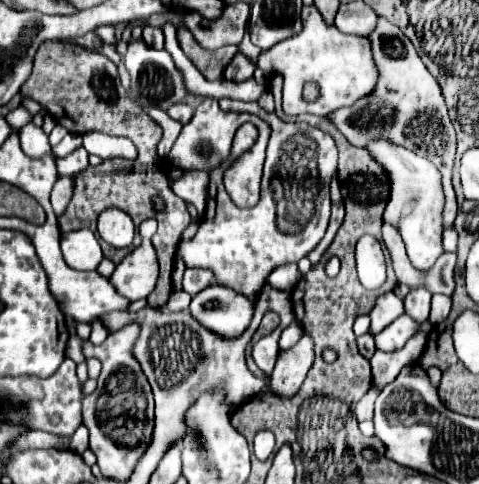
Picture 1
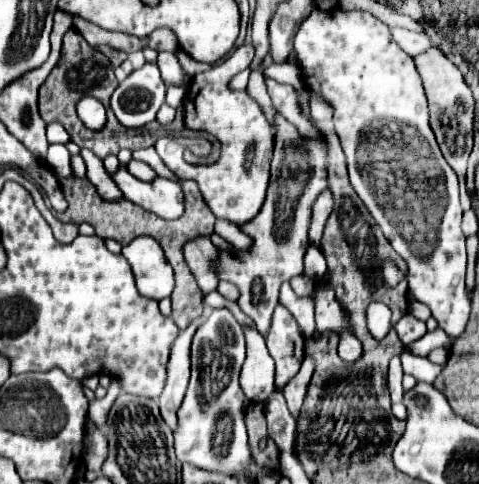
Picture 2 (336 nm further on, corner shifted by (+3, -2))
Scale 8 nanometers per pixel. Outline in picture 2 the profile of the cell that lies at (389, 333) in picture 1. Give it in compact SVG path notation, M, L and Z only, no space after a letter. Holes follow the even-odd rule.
M405 314L405 316L397 322L395 330L397 330L397 334L399 334L399 338L401 338L401 342L403 342L405 346L411 344L411 342L415 342L415 340L419 340L419 338L425 336L425 332L427 332L425 322L419 320L419 318L415 318L415 316L411 316L411 314Z

